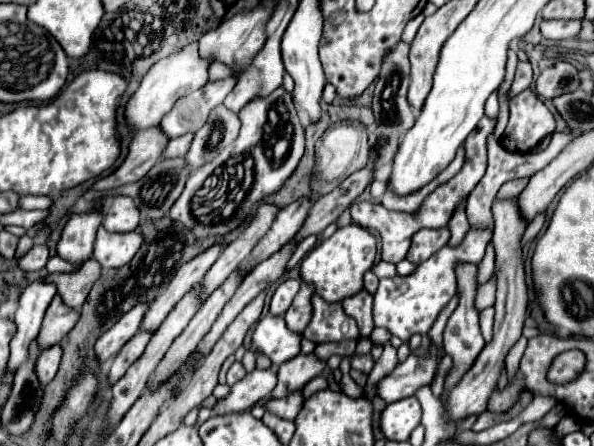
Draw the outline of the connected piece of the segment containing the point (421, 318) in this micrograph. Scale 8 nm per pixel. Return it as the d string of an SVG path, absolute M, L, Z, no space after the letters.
M469 227L467 235L459 245L455 247L445 245L443 249L439 249L439 253L435 253L435 257L419 265L417 271L411 273L409 277L379 279L379 287L373 297L374 325L386 328L401 341L409 341L409 337L415 333L427 337L427 331L431 329L439 311L451 301L451 297L457 291L457 277L455 277L457 263L479 263L485 255L491 233L493 233L491 229Z

